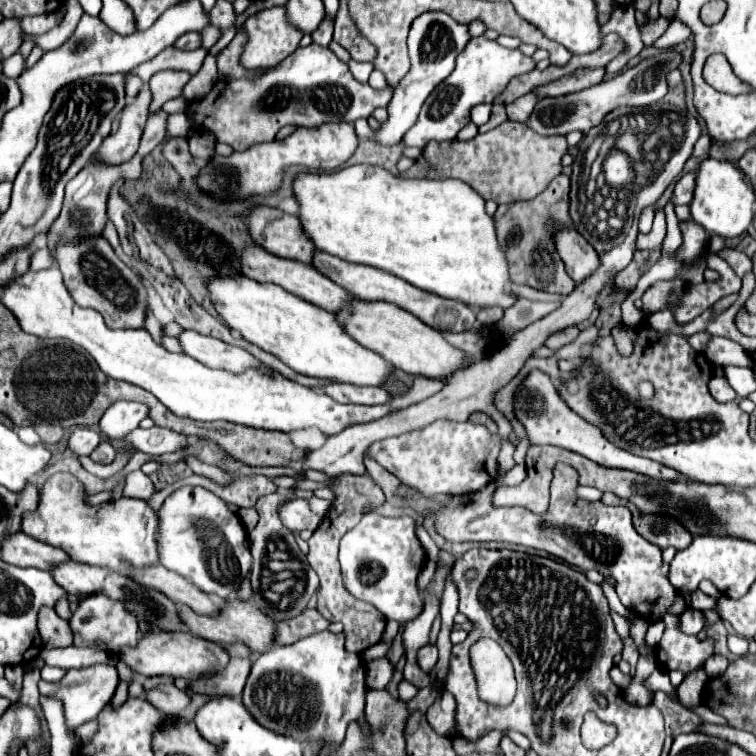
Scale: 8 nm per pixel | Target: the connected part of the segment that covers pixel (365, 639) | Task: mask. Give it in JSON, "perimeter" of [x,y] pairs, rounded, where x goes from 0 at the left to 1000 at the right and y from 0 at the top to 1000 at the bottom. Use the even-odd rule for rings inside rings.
{"perimeter":[[[452,628],[450,636],[439,644],[439,649],[444,652],[444,663],[429,681],[429,687],[421,694],[421,700],[415,702],[415,708],[407,713],[407,724],[410,724],[407,745],[423,763],[423,776],[418,782],[421,808],[434,821],[450,821],[455,827],[455,837],[458,837],[458,858],[476,864],[505,848],[505,840],[511,832],[511,819],[508,819],[508,813],[503,813],[503,808],[497,808],[497,803],[492,803],[481,795],[474,795],[468,787],[463,787],[455,779],[452,763],[450,763],[450,747],[447,747],[447,716],[458,702],[463,702],[479,687],[479,681],[484,681],[489,673],[505,668],[505,647],[487,628]]]}

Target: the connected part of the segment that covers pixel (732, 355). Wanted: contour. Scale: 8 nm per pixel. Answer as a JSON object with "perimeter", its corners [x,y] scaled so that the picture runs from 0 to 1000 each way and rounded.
{"perimeter":[[[939,446],[931,470],[934,470],[944,483],[979,483],[979,485],[995,485],[992,470],[984,464],[981,456],[971,454],[968,448]]]}

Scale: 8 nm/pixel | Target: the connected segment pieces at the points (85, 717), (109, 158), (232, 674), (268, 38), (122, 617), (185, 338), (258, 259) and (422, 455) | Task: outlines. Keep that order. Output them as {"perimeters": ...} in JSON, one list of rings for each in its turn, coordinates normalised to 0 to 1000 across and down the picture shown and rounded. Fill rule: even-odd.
{"perimeters":[[[[130,877],[130,880],[119,880],[119,882],[108,882],[108,885],[93,885],[93,888],[87,888],[87,893],[79,901],[66,903],[54,899],[52,905],[54,919],[71,922],[82,930],[90,970],[101,970],[101,964],[108,956],[127,951],[127,946],[138,938],[138,933],[146,930],[146,925],[153,914],[153,906],[156,906],[156,888],[146,877]]],[[[188,118],[183,123],[183,128],[177,131],[177,136],[167,139],[159,147],[156,173],[143,179],[135,189],[135,194],[130,197],[132,213],[151,218],[151,216],[172,213],[175,205],[180,205],[183,187],[185,187],[185,179],[188,179],[193,157],[196,157],[198,131],[201,131],[201,123],[196,118]]],[[[310,851],[299,856],[304,864],[304,877],[296,888],[291,888],[283,896],[275,898],[262,898],[251,903],[254,914],[272,917],[272,919],[304,919],[304,922],[317,922],[325,896],[331,890],[331,858],[323,856],[320,851]]],[[[360,9],[360,12],[344,15],[344,17],[333,20],[323,30],[323,36],[328,38],[328,57],[320,70],[320,83],[323,83],[323,89],[331,89],[331,91],[368,86],[373,78],[378,78],[394,62],[394,54],[399,52],[399,41],[381,28],[376,9]]],[[[135,784],[111,790],[103,798],[101,808],[93,816],[93,832],[95,832],[95,840],[98,840],[98,851],[95,851],[98,856],[119,856],[119,858],[135,861],[132,851],[138,851],[140,853],[138,861],[146,864],[146,866],[153,866],[153,869],[159,866],[159,861],[164,856],[180,856],[185,843],[180,816],[175,816],[175,811],[169,811],[161,798],[143,792]]],[[[241,438],[235,443],[235,451],[241,467],[251,470],[275,485],[302,488],[307,493],[317,493],[328,485],[349,485],[328,464],[299,456],[296,451],[283,446],[270,446],[259,438]]],[[[331,327],[323,332],[320,337],[320,361],[336,372],[344,372],[344,374],[362,374],[362,377],[370,377],[376,380],[378,385],[386,385],[389,390],[431,409],[431,411],[439,411],[439,414],[447,414],[458,406],[463,406],[471,393],[463,390],[463,385],[458,385],[455,380],[450,380],[447,374],[442,374],[439,369],[434,369],[431,364],[426,364],[423,358],[418,358],[413,351],[405,351],[405,348],[397,348],[397,345],[386,345],[386,343],[373,343],[373,340],[365,340],[354,332],[349,332],[347,327]]],[[[579,554],[558,567],[497,583],[484,594],[484,602],[524,628],[529,639],[550,647],[561,657],[624,655],[659,631],[661,591],[664,578],[659,573],[651,575],[635,560]]]]}

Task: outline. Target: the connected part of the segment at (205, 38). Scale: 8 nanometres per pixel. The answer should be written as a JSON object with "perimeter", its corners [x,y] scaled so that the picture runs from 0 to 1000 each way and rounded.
{"perimeter":[[[275,33],[275,36],[272,36],[272,38],[270,38],[265,46],[267,46],[267,65],[272,65],[272,67],[275,67],[275,65],[278,65],[278,62],[280,62],[280,60],[288,54],[291,41],[288,41],[286,36]]]}

